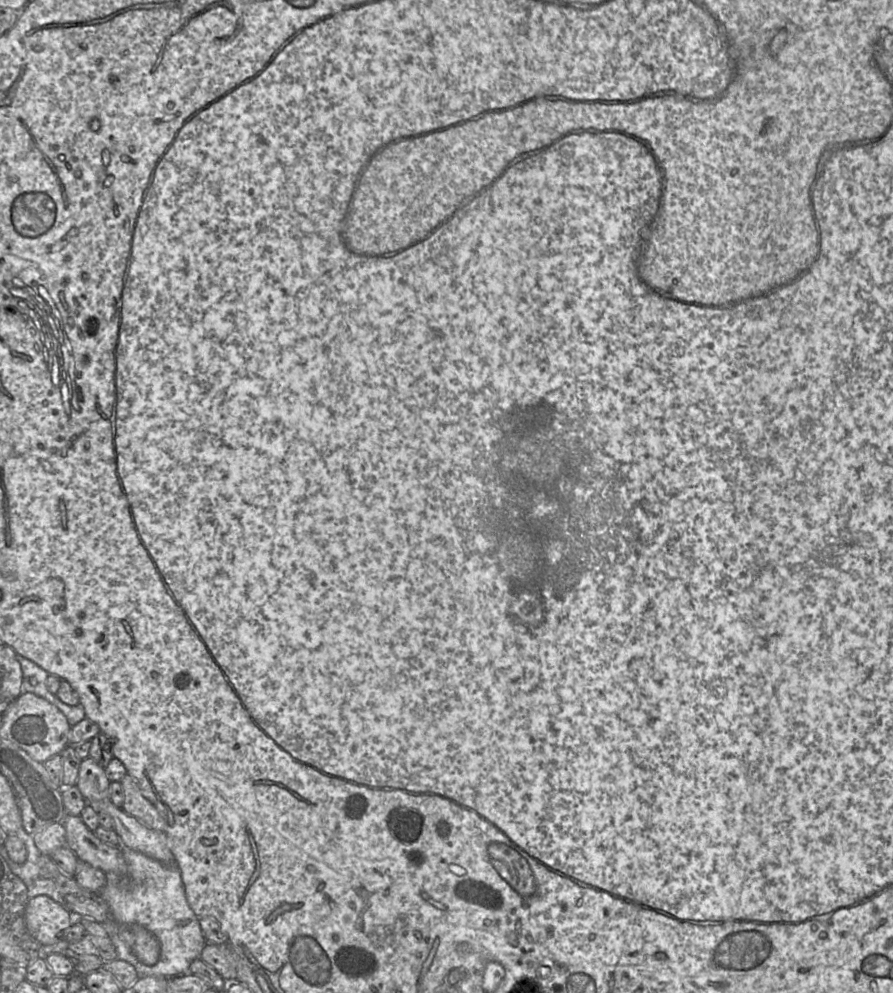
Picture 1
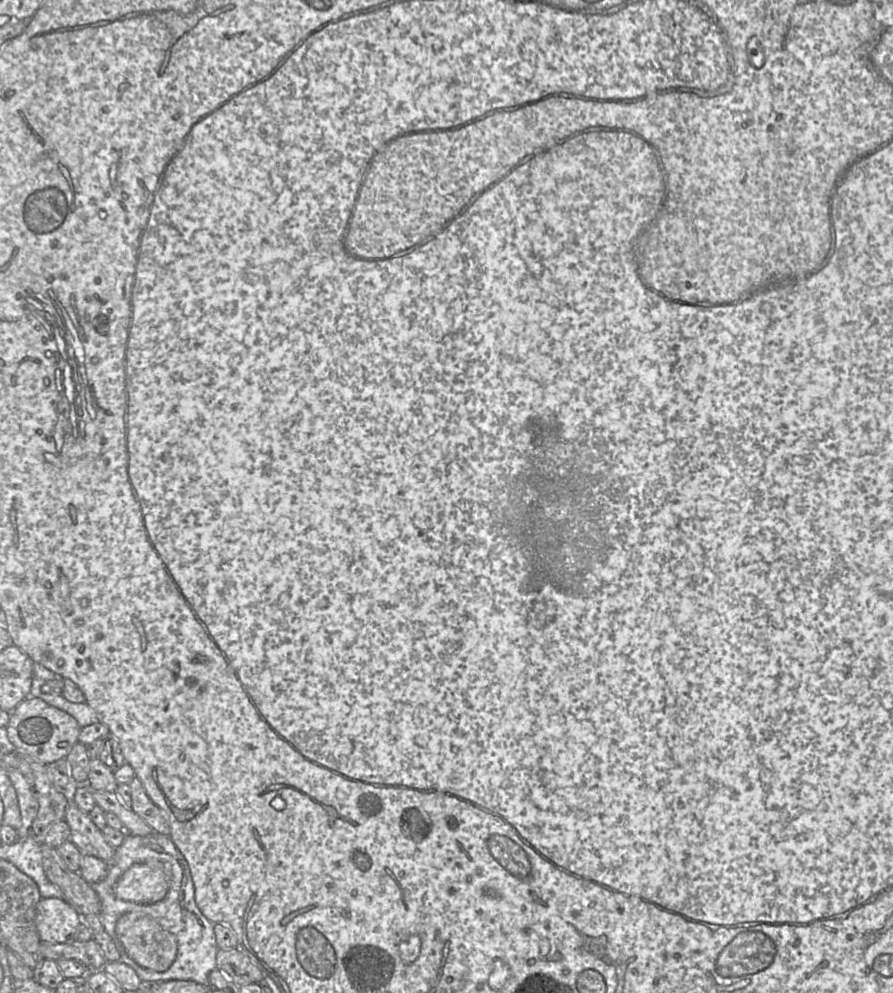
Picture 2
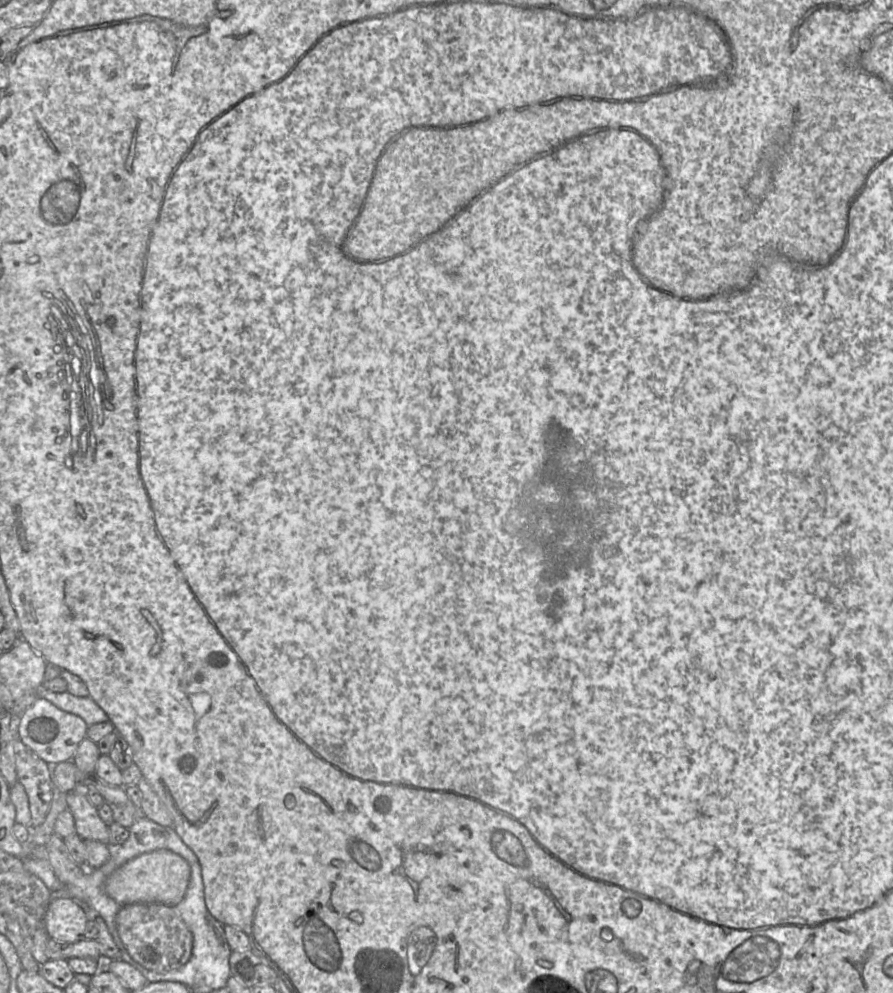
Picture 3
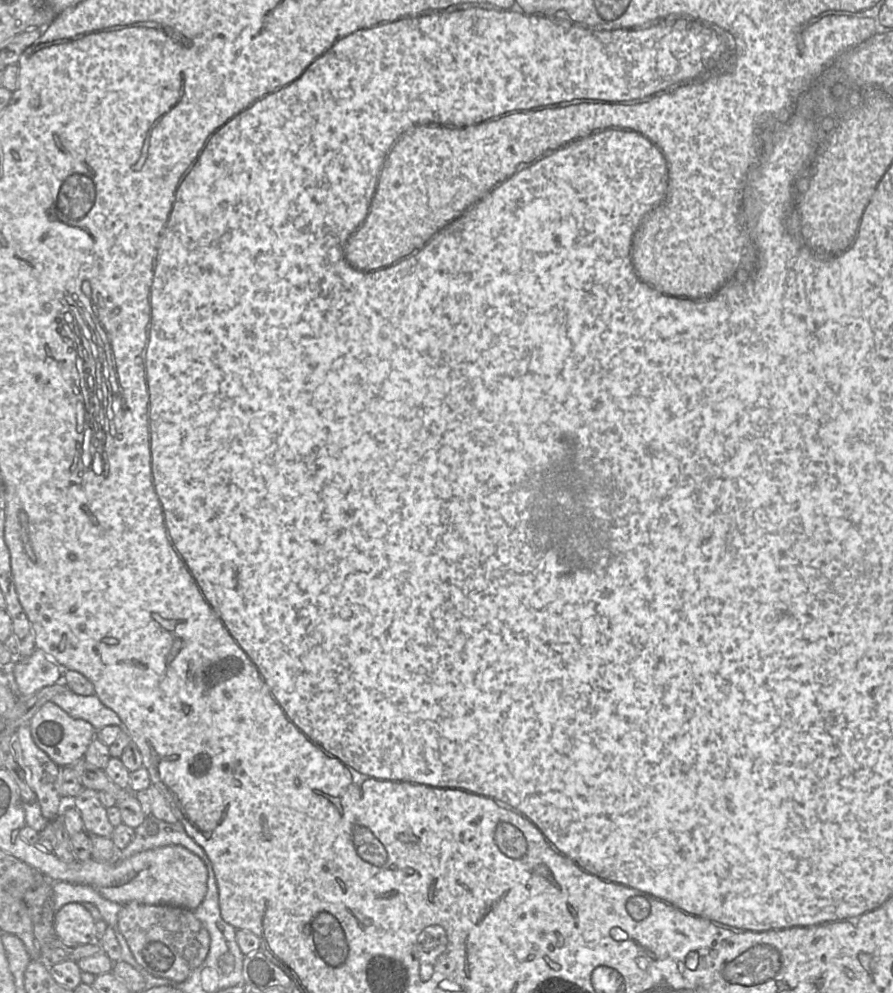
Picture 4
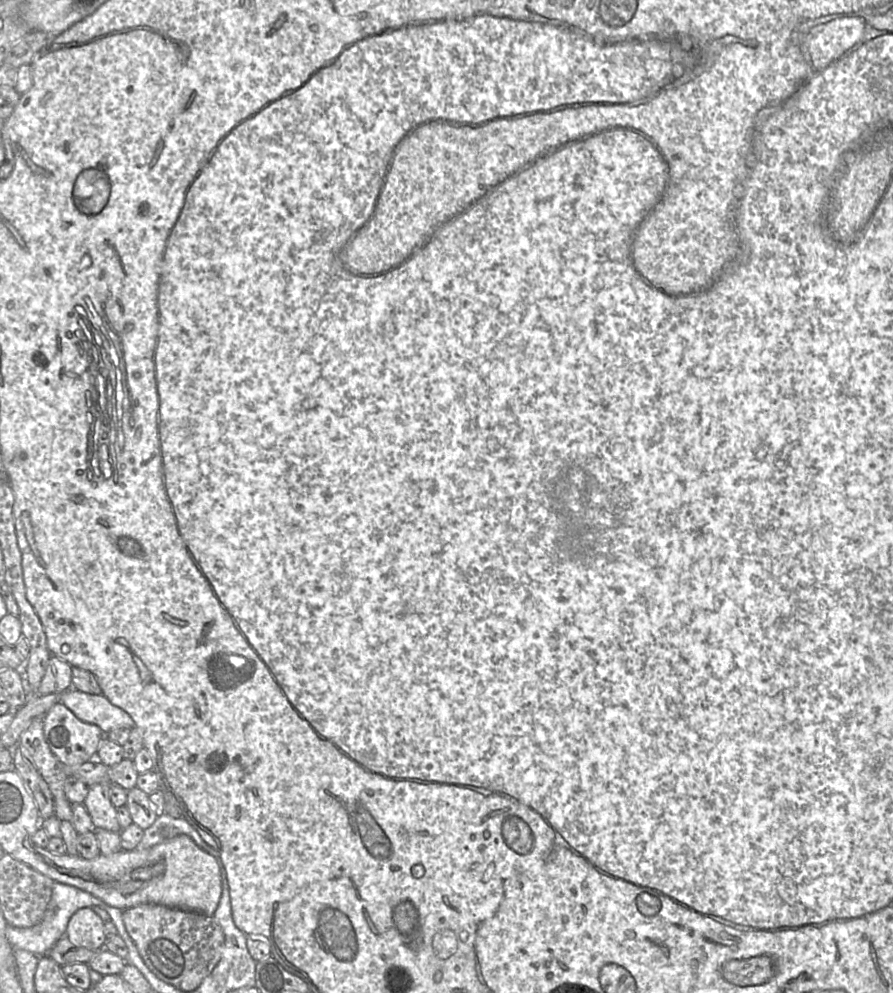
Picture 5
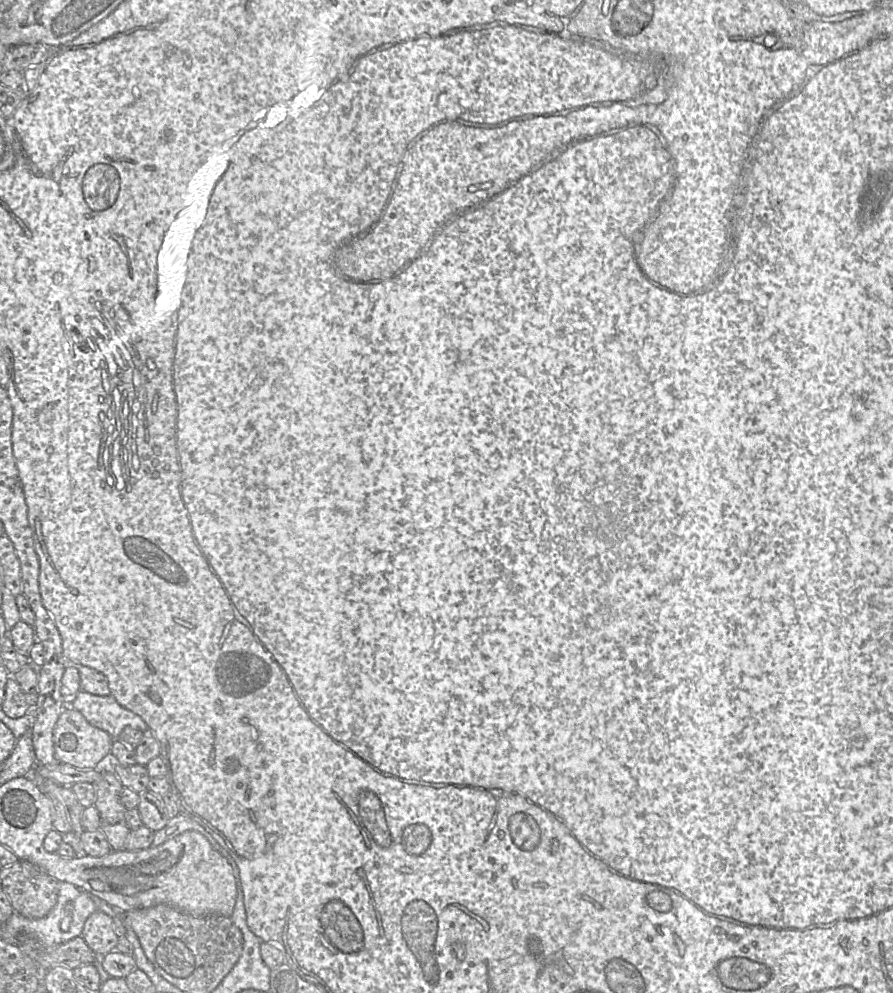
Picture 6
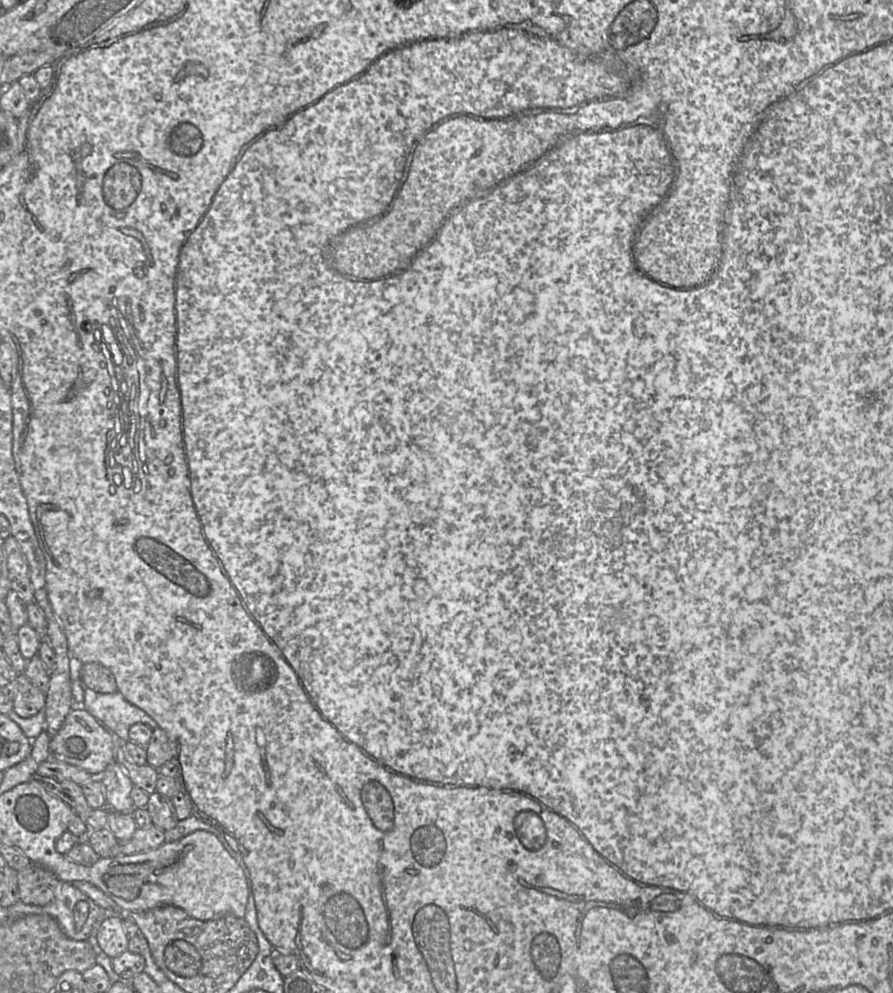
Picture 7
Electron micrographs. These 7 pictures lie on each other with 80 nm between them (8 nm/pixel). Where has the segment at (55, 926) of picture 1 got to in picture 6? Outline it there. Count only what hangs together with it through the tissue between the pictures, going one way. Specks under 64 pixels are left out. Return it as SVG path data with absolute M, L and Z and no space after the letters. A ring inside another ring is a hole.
M101 911L94 912L88 917L81 938L93 952L100 955L115 951L119 940L114 931L113 919Z

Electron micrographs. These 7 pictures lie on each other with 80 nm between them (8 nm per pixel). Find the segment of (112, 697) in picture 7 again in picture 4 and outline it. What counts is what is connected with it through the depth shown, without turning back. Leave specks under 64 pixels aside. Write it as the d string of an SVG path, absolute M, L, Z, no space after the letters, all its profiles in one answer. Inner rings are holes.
M69 690L55 695L51 702L71 717L89 722L97 731L109 725L123 726L119 715L107 707L96 694L82 696Z

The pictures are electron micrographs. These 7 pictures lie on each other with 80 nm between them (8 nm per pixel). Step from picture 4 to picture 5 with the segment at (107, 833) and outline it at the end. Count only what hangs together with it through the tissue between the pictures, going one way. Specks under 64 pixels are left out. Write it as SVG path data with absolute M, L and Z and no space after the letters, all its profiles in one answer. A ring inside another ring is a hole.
M94 784L89 787L83 802L96 829L120 832L122 828L117 818L117 808L109 798L109 785Z

